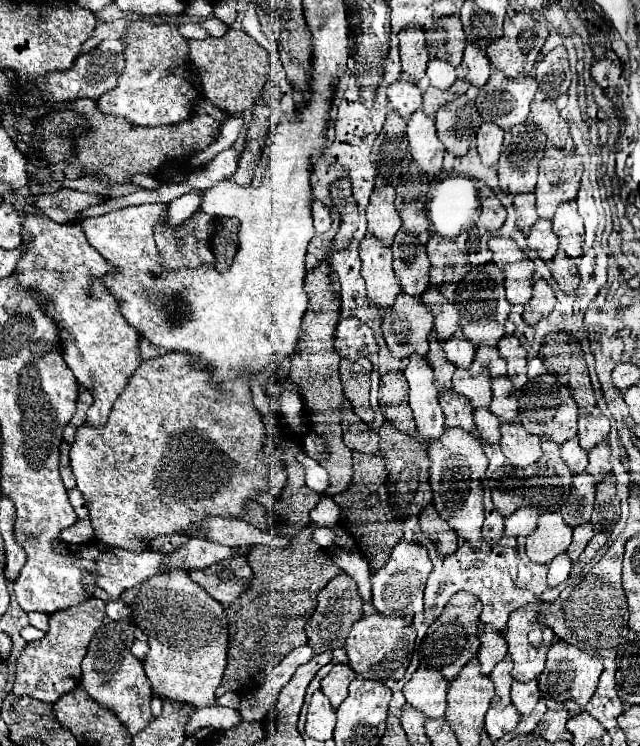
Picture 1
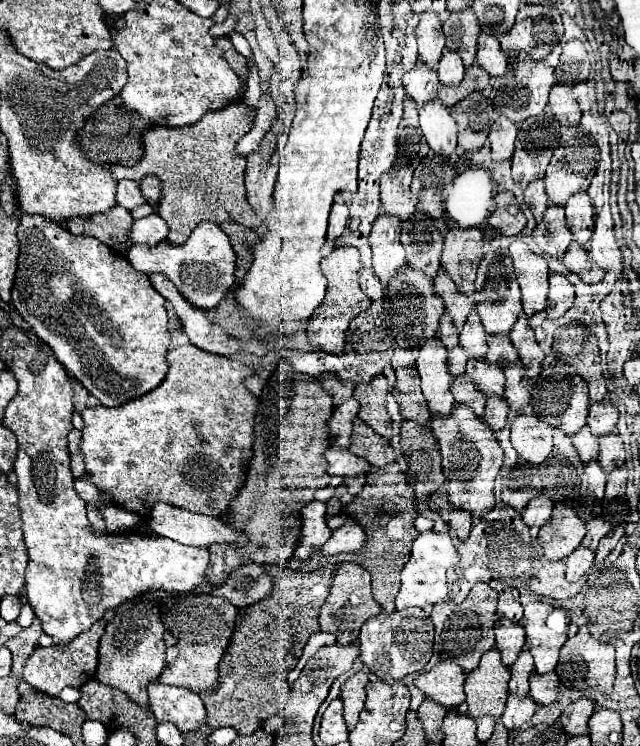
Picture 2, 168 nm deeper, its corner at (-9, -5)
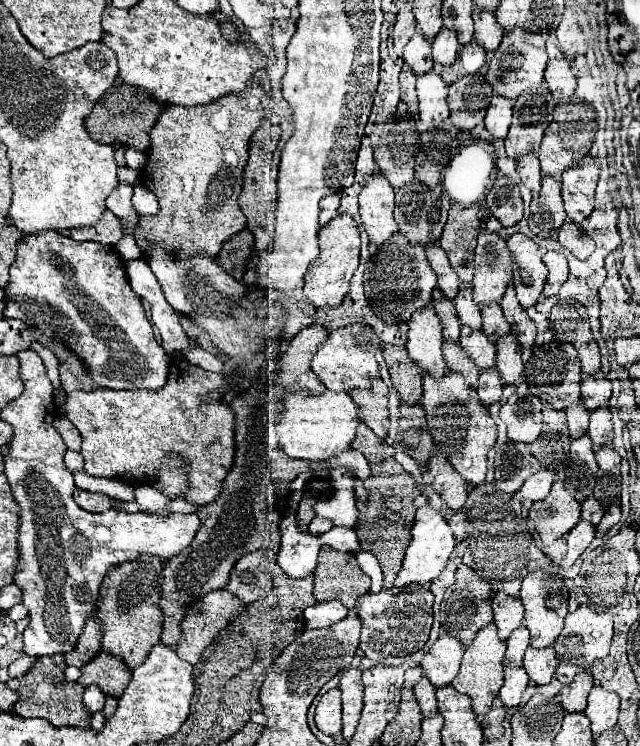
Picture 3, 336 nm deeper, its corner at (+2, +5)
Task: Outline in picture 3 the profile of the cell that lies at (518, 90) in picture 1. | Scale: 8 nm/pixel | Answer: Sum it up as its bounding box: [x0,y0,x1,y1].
[486,28,548,100]

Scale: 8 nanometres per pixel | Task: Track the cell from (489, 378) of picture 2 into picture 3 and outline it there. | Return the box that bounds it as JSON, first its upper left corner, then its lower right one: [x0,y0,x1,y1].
[459,326,496,370]

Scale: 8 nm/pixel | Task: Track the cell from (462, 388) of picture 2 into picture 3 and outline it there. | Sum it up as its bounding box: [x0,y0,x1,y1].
[442,344,478,386]

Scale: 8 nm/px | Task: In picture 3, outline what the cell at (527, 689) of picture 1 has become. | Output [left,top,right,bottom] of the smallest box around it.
[524,648,558,686]

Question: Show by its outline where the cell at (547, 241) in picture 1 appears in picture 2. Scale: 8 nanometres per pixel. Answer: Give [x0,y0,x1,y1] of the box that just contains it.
[533,204,573,258]

